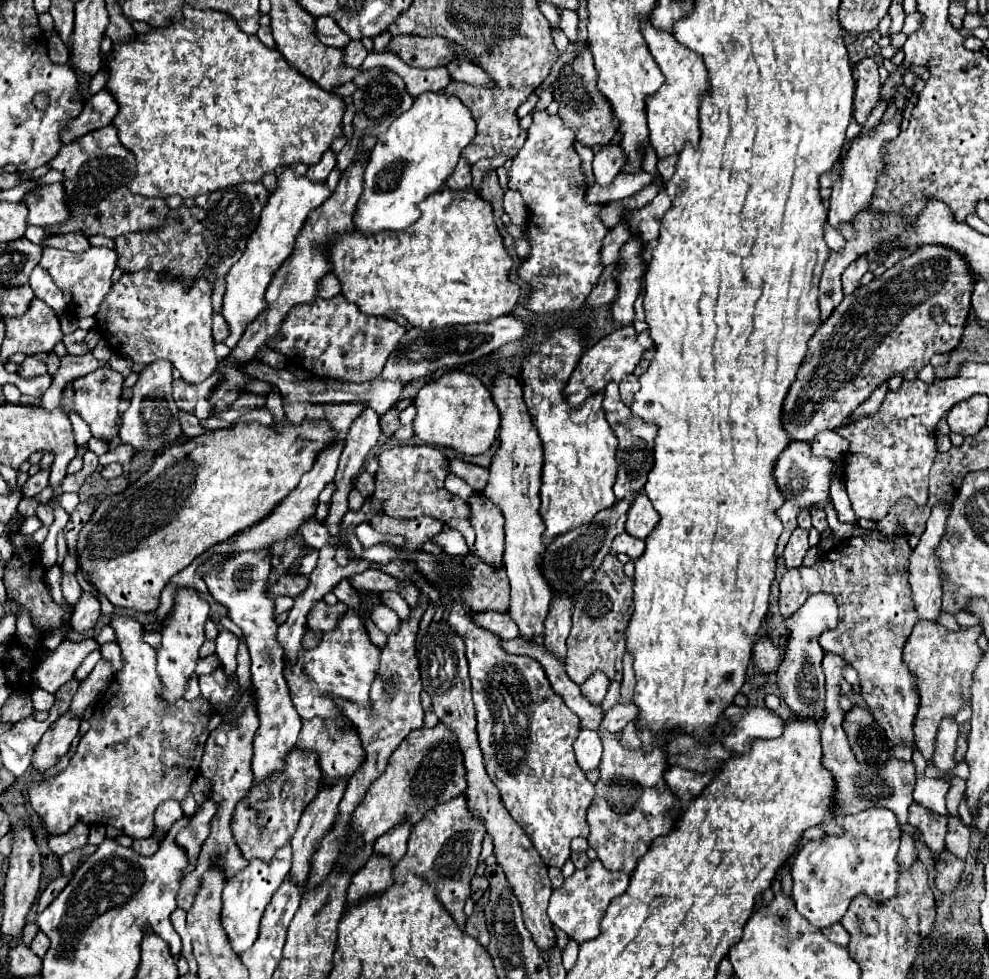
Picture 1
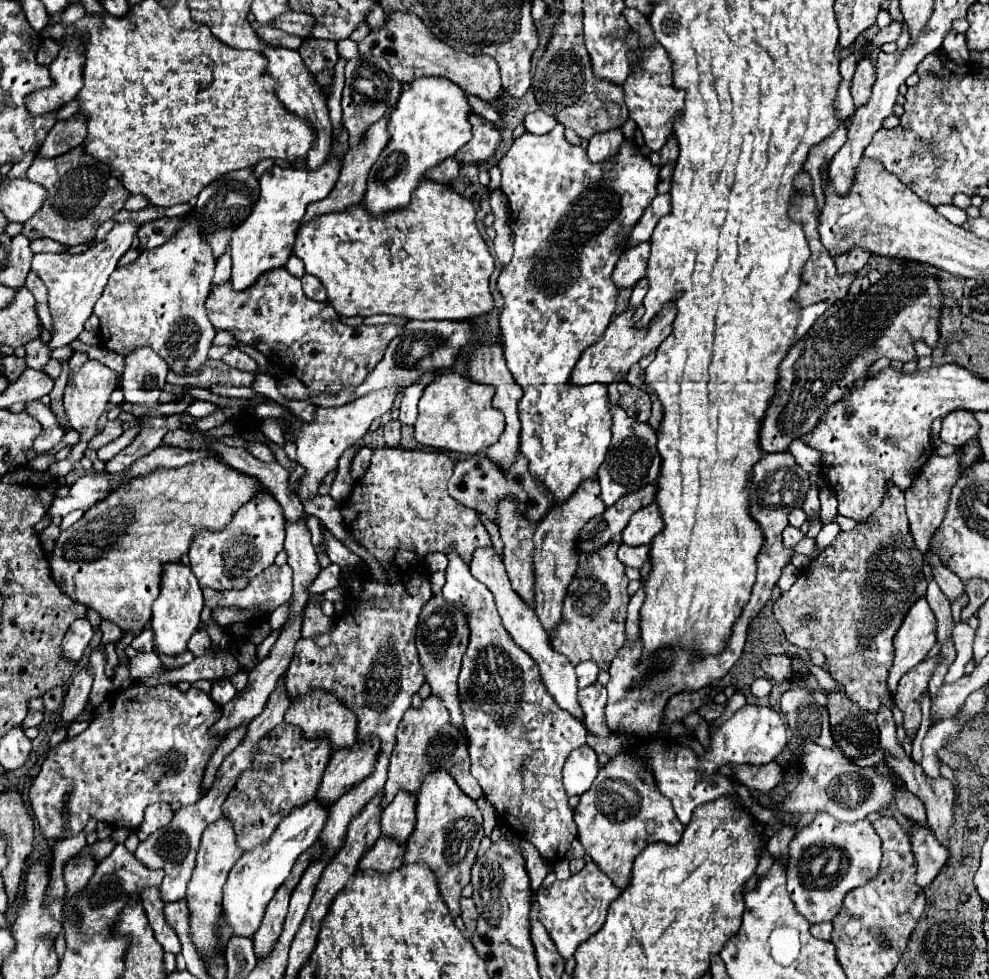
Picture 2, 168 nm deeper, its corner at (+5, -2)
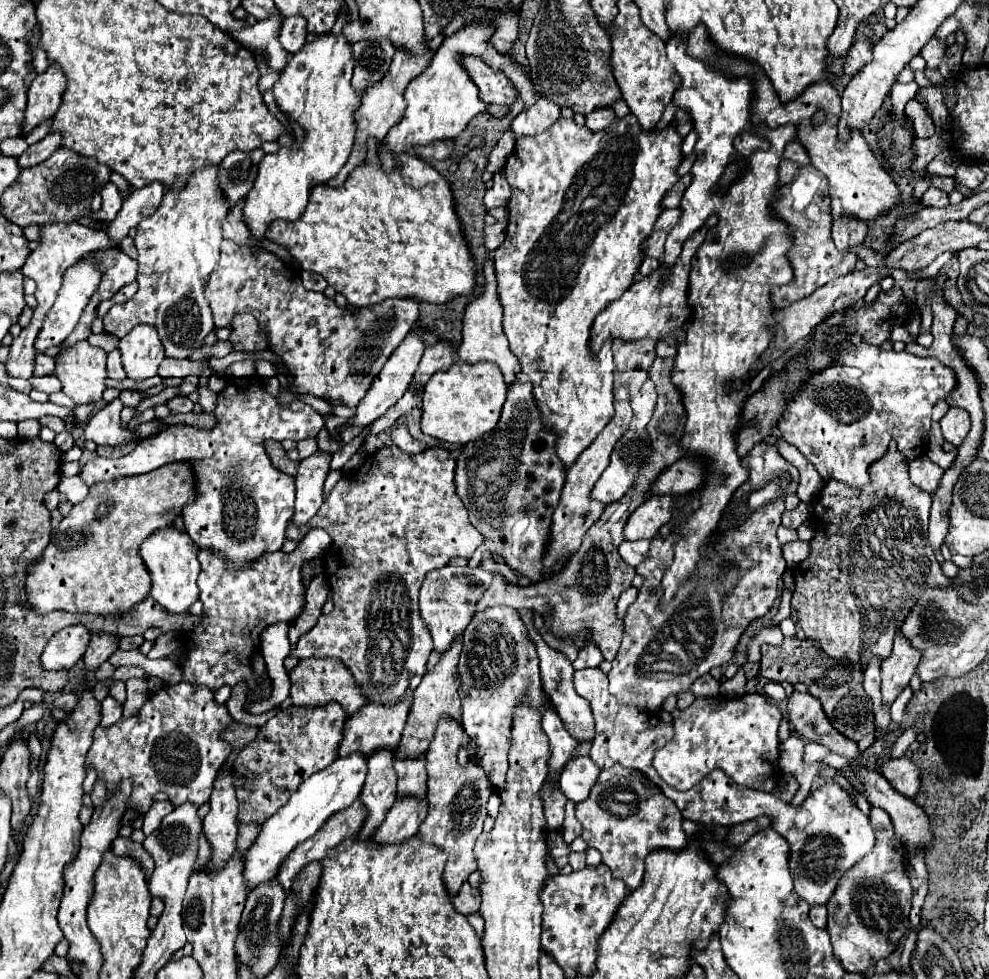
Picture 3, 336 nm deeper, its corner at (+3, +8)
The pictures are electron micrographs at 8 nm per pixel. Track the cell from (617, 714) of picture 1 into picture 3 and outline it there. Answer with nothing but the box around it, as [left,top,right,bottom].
[609,442,799,712]

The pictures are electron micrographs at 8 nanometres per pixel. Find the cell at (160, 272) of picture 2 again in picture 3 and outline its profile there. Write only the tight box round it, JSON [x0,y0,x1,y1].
[105,168,227,358]

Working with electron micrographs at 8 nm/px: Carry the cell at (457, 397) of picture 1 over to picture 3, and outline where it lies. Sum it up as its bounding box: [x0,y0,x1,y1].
[421,360,507,444]

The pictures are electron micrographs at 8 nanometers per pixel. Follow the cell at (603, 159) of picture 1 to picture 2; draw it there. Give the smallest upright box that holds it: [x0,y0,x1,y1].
[587,130,623,162]

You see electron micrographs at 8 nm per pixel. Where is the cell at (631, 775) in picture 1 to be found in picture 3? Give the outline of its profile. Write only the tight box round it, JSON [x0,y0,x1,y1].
[575,764,687,888]

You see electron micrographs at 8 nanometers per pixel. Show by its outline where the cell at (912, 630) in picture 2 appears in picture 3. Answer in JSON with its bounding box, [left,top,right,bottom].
[881,634,921,706]

